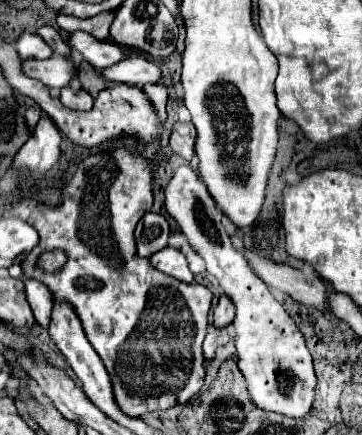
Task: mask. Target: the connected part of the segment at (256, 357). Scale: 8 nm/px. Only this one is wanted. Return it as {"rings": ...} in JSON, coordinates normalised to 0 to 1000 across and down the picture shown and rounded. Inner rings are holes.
{"rings":[[[500,379],[483,393],[456,434],[456,480],[489,508],[533,577],[572,605],[572,628],[599,646],[610,669],[649,701],[644,752],[655,779],[660,848],[682,871],[682,894],[699,926],[732,945],[782,949],[809,963],[848,954],[865,926],[876,876],[843,779],[787,706],[693,623],[677,586],[638,563],[638,545],[610,513],[610,485],[599,480],[588,453],[533,384]]]}

